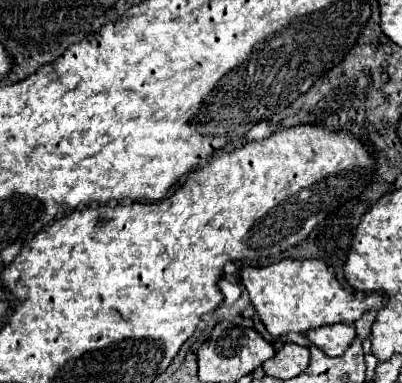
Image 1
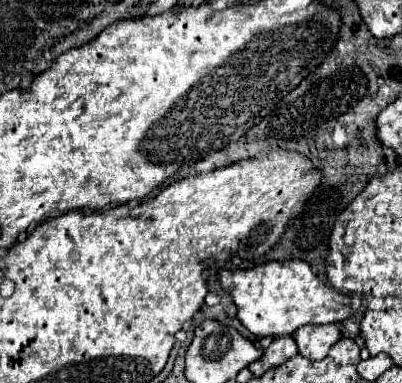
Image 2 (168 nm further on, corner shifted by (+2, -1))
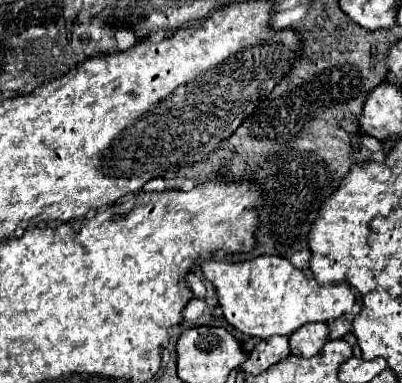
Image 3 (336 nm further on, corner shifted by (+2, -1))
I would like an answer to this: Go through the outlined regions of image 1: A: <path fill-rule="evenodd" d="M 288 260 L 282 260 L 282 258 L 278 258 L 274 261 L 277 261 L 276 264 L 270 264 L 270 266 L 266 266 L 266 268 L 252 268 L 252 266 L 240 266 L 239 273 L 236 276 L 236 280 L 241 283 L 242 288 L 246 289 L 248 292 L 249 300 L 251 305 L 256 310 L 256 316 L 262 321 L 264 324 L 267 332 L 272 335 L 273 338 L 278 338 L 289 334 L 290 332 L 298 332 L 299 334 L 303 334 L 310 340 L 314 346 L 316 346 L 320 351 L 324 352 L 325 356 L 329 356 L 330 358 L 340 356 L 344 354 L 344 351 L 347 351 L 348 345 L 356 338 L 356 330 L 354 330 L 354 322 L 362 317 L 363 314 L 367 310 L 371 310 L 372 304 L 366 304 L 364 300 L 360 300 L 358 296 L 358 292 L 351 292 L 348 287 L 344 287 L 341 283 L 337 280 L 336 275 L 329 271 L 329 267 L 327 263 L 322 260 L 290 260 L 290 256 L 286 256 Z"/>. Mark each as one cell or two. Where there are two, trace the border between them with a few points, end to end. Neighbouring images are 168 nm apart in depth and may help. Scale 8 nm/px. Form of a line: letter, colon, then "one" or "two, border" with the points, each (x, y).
A: two, border (353, 325), (344, 322), (329, 323), (312, 327), (303, 334)

